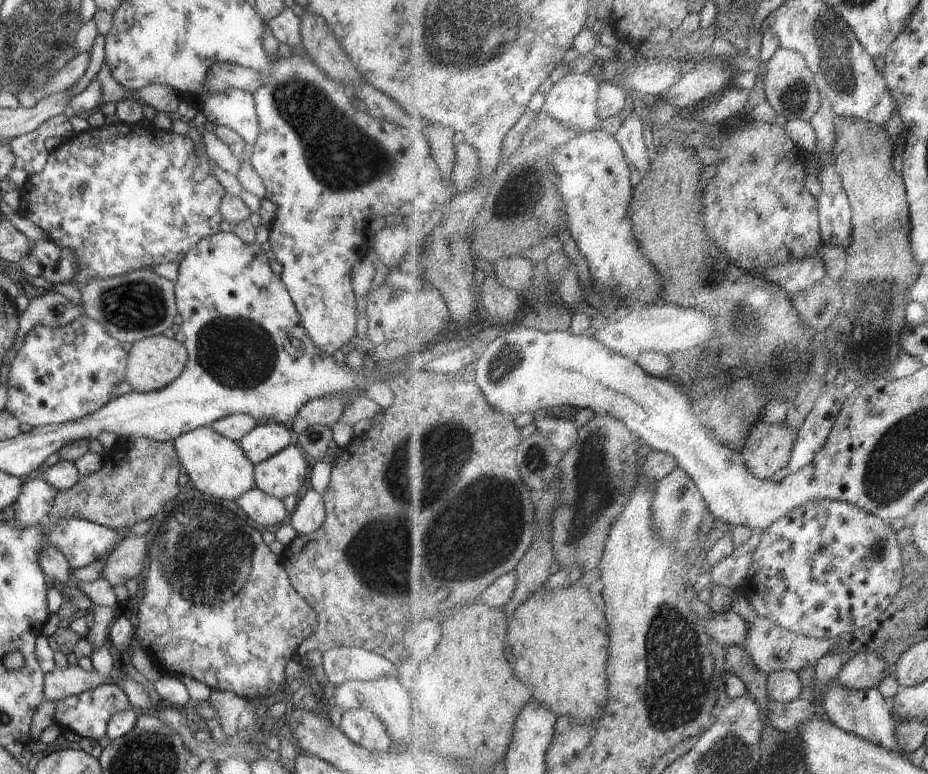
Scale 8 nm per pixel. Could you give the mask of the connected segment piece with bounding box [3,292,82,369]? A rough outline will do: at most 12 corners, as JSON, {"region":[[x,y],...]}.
{"region":[[59,293],[32,298],[3,358],[11,366],[33,326],[61,328],[82,313]]}

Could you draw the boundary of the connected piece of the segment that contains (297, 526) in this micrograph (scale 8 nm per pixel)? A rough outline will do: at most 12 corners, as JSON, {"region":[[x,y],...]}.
{"region":[[307,490],[290,514],[297,535],[313,532],[325,518],[322,495]]}

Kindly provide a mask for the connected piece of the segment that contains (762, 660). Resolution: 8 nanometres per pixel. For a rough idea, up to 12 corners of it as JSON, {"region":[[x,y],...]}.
{"region":[[743,592],[731,611],[751,626],[744,646],[766,675],[798,673],[840,637],[807,638],[761,618]]}

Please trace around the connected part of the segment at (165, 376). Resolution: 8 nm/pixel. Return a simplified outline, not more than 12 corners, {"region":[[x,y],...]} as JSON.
{"region":[[155,335],[132,344],[123,381],[161,390],[183,372],[183,343]]}

